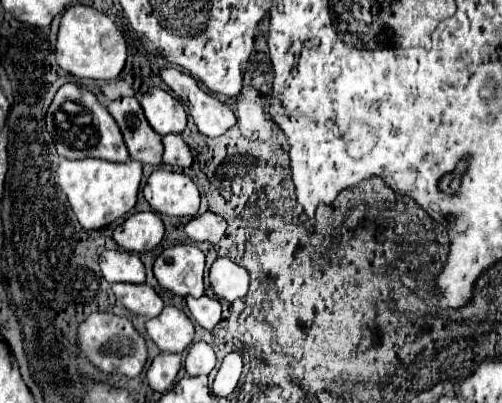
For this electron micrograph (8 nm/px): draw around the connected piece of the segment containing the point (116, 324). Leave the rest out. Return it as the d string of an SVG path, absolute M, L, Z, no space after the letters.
M94 312L90 314L80 326L78 326L78 348L88 358L90 364L94 364L98 370L106 374L124 374L128 378L134 378L142 372L146 364L146 344L144 338L134 330L130 320L120 318L112 312Z

